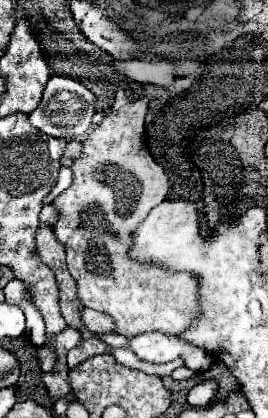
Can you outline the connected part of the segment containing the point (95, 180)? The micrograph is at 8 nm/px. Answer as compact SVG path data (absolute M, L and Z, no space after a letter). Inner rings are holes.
M138 84L130 86L130 90L118 88L110 112L82 140L82 154L70 166L74 174L72 184L54 200L58 220L52 230L56 240L62 242L66 250L68 272L76 280L76 288L78 288L76 294L82 306L112 316L116 334L122 334L126 338L144 332L164 332L176 336L184 332L188 322L198 316L196 278L188 274L172 276L158 266L146 266L128 260L128 248L136 224L140 224L146 218L146 214L166 198L170 190L170 182L164 168L160 168L160 164L154 162L154 158L146 148L146 136L144 136L146 110L148 110L148 98L140 94Z

